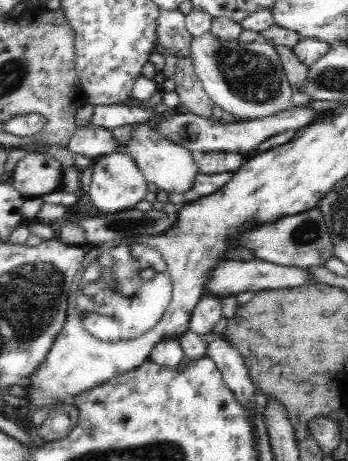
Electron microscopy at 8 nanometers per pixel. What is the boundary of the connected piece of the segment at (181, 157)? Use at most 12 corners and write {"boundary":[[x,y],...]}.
{"boundary":[[138,123],[126,152],[147,182],[185,196],[193,153]]}

